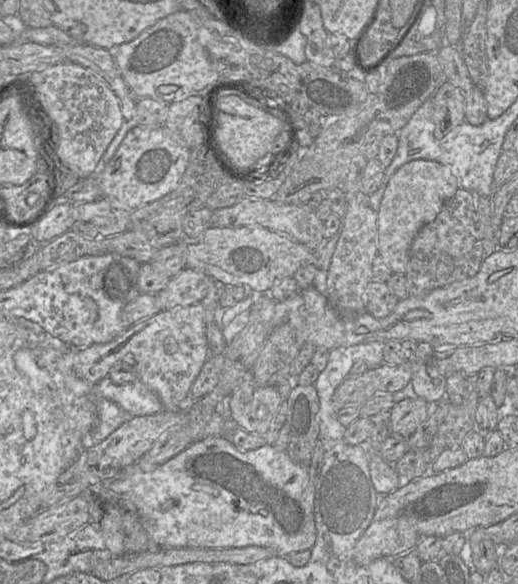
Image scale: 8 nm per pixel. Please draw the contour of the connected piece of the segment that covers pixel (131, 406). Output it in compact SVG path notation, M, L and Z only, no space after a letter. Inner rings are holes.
M109 377L96 384L96 394L120 405L129 416L147 415L163 410L157 394L140 378L132 382L118 384Z

